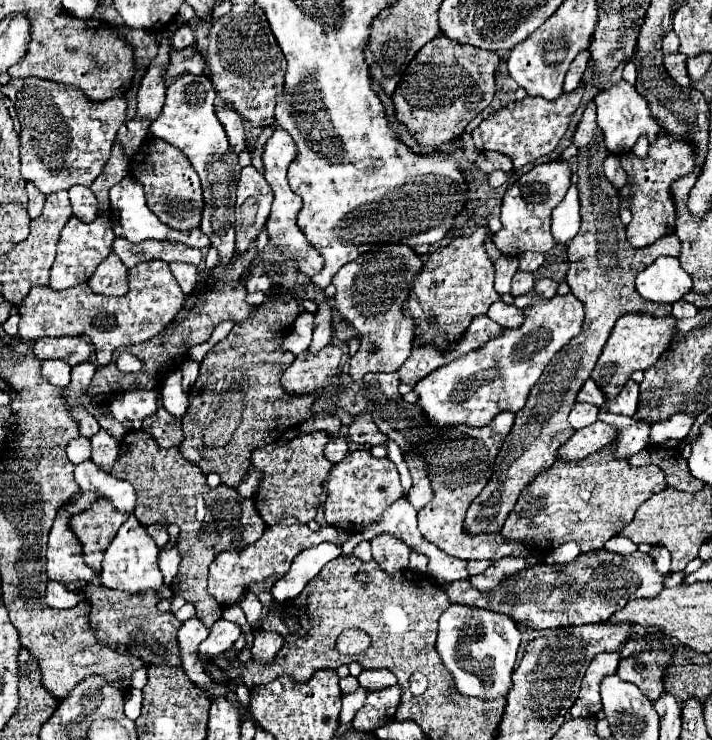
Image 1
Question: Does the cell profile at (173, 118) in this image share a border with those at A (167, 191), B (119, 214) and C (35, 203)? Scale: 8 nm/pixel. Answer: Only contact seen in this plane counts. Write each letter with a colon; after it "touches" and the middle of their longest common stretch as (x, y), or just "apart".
A: touches (192, 166)
B: touches (206, 234)
C: apart

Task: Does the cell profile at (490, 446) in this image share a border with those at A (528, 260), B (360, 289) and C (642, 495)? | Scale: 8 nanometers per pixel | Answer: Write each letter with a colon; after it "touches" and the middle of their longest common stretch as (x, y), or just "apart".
A: apart
B: touches (374, 372)
C: touches (522, 542)

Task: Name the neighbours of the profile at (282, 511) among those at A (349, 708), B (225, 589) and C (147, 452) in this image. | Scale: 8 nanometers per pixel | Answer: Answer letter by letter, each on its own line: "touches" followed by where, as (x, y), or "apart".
A: apart
B: touches (285, 518)
C: touches (258, 512)

